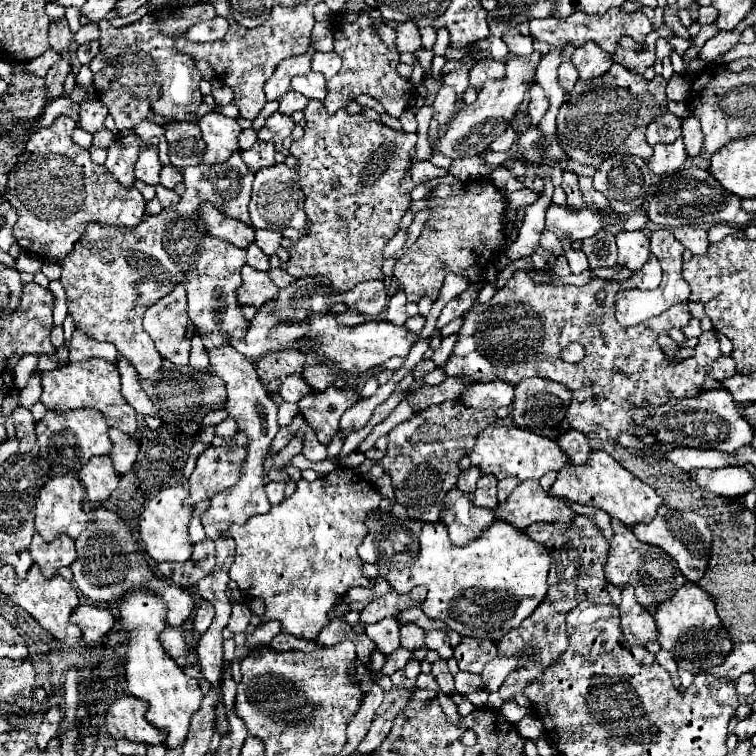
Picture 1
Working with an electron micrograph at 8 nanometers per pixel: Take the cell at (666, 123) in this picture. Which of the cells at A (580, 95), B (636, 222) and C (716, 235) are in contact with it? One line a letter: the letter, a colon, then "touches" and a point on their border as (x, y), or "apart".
A: touches (648, 124)
B: apart
C: apart

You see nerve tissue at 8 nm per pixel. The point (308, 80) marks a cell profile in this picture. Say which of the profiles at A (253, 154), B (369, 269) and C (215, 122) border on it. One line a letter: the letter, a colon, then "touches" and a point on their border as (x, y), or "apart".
A: apart
B: touches (317, 99)
C: apart

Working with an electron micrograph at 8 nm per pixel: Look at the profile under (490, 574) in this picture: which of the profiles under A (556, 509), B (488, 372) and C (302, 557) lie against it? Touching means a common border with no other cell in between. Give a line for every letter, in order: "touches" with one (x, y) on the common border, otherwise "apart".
A: touches (511, 523)
B: apart
C: touches (366, 534)

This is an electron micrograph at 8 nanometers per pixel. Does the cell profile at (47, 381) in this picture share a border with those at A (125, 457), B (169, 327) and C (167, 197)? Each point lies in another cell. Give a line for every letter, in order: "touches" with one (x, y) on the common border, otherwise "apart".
A: touches (122, 431)
B: apart
C: apart

